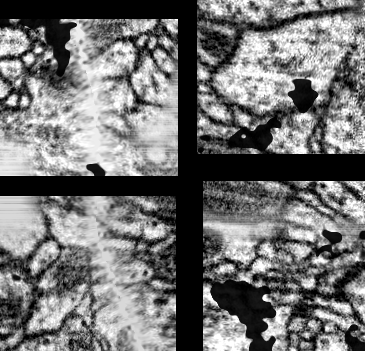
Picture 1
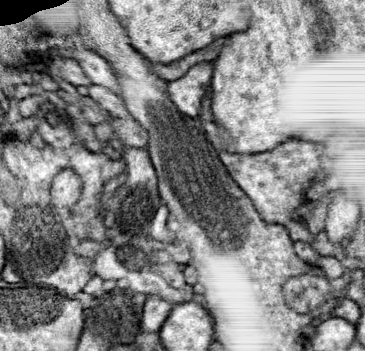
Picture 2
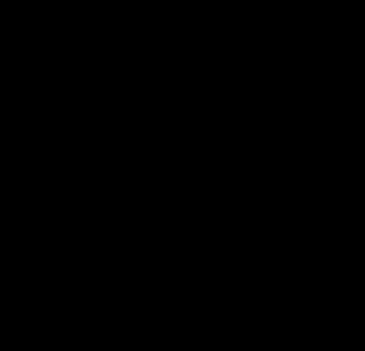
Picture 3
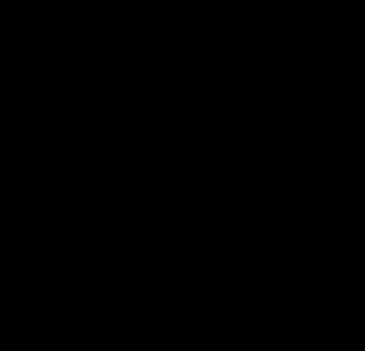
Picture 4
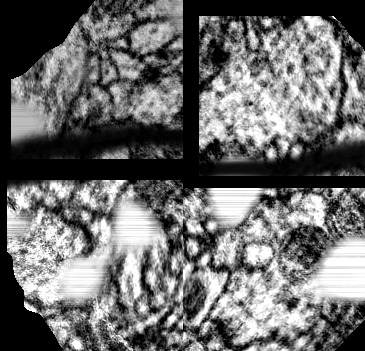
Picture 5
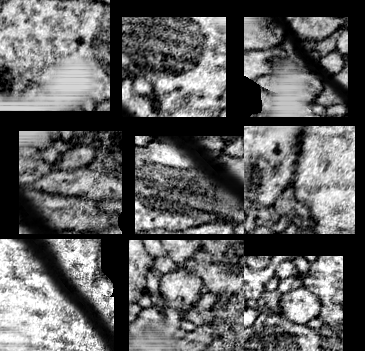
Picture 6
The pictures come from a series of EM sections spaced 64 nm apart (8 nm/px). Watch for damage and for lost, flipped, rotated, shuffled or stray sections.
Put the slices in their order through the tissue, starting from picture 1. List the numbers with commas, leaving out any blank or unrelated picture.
1, 5, 2, 6

